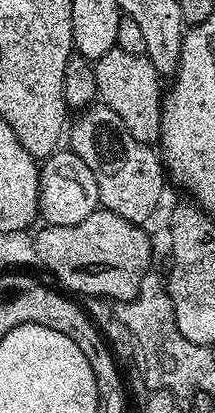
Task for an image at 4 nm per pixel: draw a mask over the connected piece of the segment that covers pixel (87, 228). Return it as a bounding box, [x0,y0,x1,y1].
[34,209,151,301]

